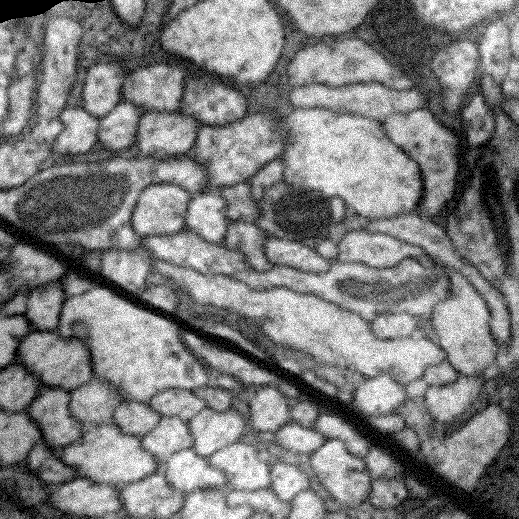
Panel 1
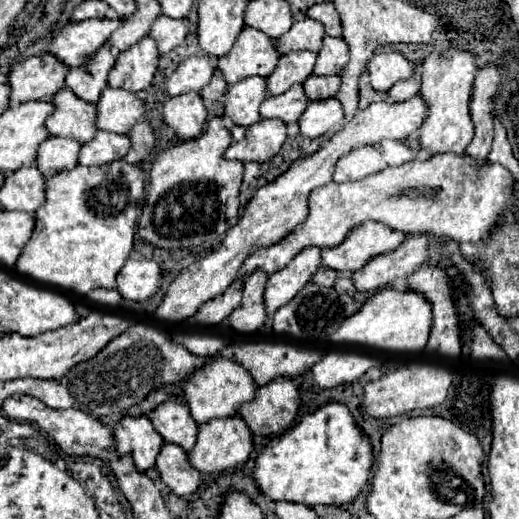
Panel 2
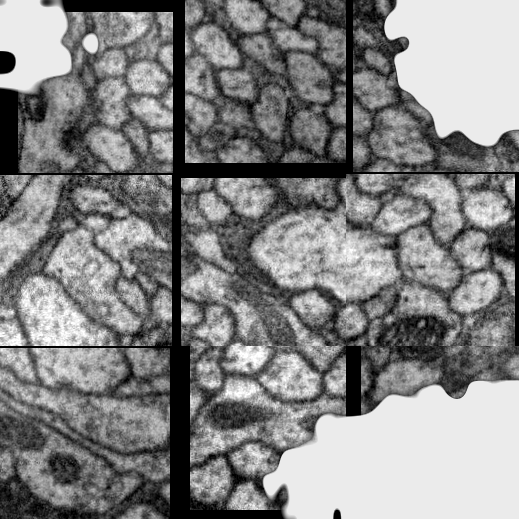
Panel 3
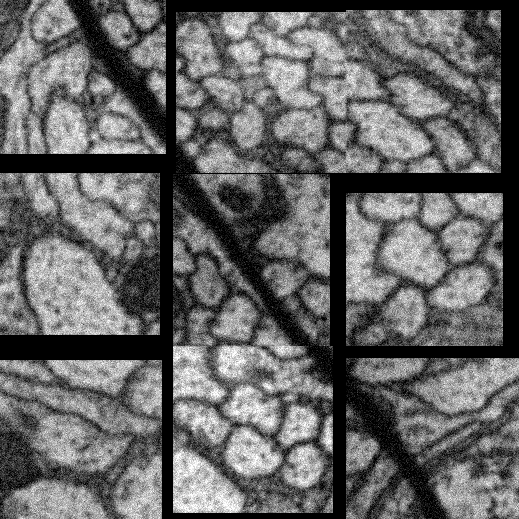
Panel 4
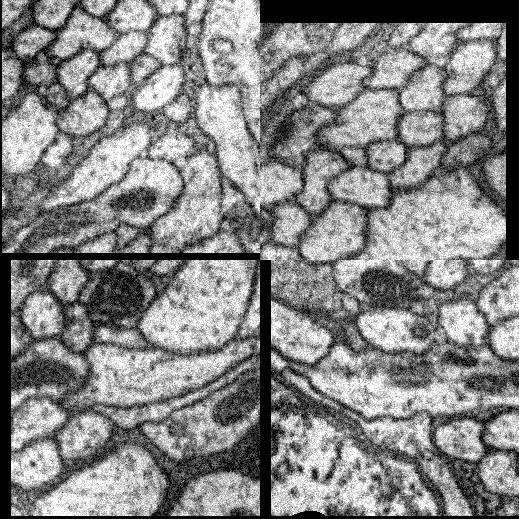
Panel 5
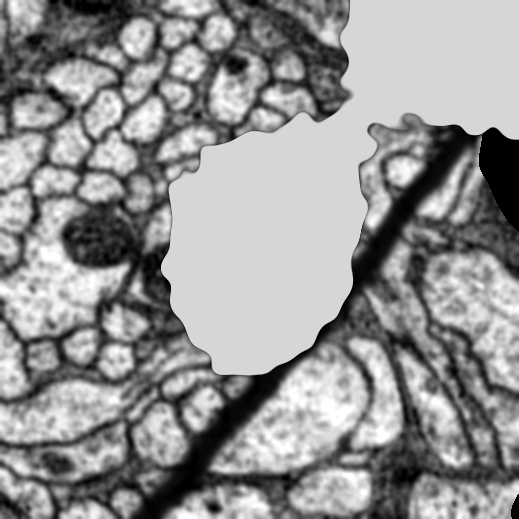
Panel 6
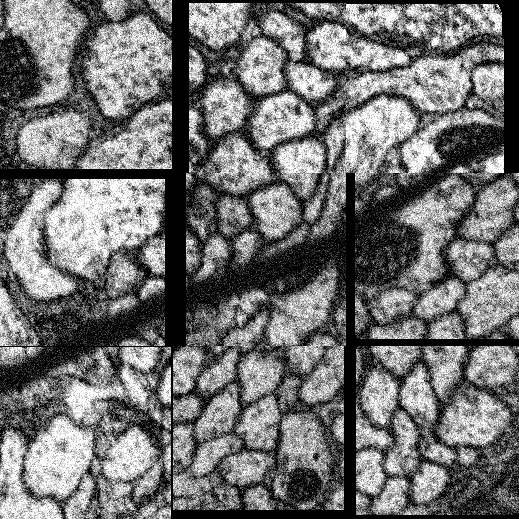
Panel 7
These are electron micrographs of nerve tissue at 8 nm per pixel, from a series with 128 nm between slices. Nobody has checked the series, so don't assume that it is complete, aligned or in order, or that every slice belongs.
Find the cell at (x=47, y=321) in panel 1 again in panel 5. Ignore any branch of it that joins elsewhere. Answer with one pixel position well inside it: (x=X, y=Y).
(x=369, y=272)

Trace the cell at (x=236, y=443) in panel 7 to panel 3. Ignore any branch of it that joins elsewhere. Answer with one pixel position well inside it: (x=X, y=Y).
(x=146, y=78)

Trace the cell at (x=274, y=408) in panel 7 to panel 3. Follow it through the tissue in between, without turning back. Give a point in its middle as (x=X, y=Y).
(x=195, y=75)

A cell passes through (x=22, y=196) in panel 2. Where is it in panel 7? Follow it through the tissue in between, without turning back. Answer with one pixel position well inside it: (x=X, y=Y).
(x=467, y=258)

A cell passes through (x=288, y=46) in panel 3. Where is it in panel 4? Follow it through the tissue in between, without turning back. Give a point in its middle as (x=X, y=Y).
(x=273, y=46)

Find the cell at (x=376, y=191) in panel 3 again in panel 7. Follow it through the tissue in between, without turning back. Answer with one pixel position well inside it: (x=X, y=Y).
(x=442, y=298)

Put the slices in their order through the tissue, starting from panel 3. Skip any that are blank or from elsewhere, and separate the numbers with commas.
3, 5, 4, 1, 2, 6, 7

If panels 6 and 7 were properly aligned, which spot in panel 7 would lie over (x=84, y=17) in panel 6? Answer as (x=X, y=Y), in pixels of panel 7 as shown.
(x=467, y=486)

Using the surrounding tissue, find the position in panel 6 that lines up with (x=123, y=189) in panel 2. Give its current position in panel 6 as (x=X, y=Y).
(x=126, y=238)

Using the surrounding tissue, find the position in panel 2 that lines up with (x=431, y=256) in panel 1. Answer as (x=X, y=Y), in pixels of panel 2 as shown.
(x=428, y=215)

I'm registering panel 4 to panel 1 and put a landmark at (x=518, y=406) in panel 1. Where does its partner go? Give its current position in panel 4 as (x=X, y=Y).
(x=17, y=28)

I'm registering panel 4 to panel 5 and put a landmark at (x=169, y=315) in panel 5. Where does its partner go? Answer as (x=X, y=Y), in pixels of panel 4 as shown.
(x=97, y=307)

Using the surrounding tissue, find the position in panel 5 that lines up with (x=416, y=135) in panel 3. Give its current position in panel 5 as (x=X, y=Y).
(x=369, y=117)

